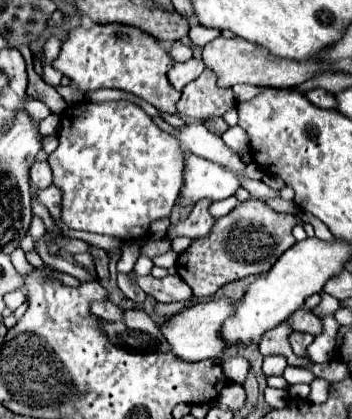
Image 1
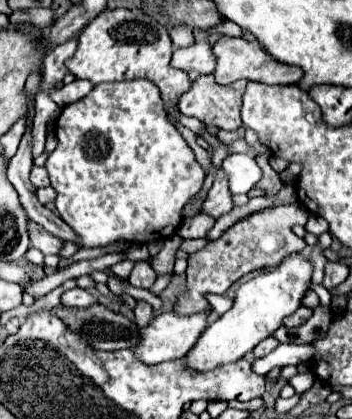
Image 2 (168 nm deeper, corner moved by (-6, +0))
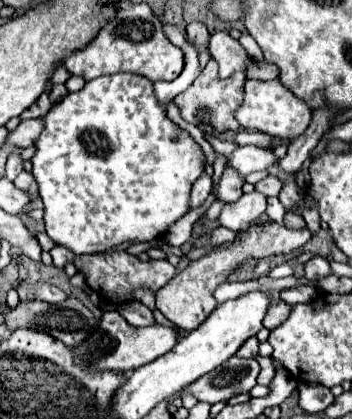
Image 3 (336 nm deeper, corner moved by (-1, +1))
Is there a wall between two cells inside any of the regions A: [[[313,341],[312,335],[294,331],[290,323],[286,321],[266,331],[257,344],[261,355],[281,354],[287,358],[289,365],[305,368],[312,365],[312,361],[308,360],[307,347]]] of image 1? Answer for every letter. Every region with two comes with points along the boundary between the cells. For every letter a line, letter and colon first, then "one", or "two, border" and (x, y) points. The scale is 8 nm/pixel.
A: two, border (294, 331), (288, 337), (290, 348), (299, 356), (307, 359)

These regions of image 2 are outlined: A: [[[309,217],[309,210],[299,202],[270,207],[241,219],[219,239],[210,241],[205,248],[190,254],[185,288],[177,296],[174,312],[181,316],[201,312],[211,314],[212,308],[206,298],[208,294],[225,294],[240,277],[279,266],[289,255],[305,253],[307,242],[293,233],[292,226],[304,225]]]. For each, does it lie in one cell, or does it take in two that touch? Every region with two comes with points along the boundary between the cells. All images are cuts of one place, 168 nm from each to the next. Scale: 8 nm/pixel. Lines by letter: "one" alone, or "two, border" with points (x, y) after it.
A: one

